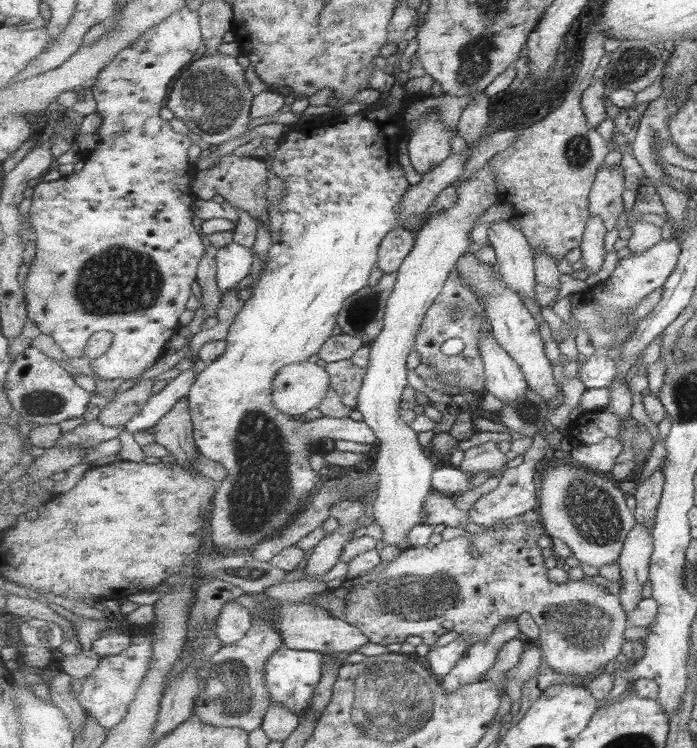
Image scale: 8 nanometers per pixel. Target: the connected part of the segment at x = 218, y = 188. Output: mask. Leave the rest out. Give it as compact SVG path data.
M227 154L219 159L213 168L197 171L194 175L194 194L197 199L211 200L215 194L220 194L225 200L231 202L251 213L259 224L265 223L267 229L271 230L271 218L269 218L269 201L267 201L267 190L269 190L269 168L263 158L255 156L235 156Z

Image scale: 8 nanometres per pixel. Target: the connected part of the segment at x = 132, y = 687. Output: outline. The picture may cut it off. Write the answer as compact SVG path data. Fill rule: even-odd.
M152 634L132 636L132 644L125 652L103 656L99 668L89 678L74 678L72 681L72 691L76 699L108 732L124 720L129 707L137 699L143 677L151 670L153 653L155 650Z

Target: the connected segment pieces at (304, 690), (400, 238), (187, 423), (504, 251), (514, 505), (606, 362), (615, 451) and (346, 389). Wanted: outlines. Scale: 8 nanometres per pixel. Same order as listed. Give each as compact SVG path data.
M284 644L275 654L269 657L267 665L265 665L267 688L271 692L272 702L279 702L287 710L301 716L303 710L307 710L312 704L319 682L323 678L323 664L325 664L324 653L294 649Z
M395 227L380 246L377 267L383 274L398 271L415 246L416 233Z
M185 397L156 424L153 436L155 442L170 451L178 466L193 475L199 475L194 468L195 459L200 456L194 438L195 432L193 414L189 408L189 400Z
M497 221L493 228L489 228L489 240L497 258L497 270L503 274L505 284L515 290L521 298L537 300L537 277L535 251L529 243L527 236L520 229L515 228L510 221Z
M543 436L534 437L529 450L525 452L524 461L516 468L505 468L499 474L501 480L499 486L486 495L481 496L468 510L470 522L479 524L484 528L498 525L498 521L507 520L515 516L522 516L531 510L537 509L540 505L539 495L539 469L541 462L545 460L545 446L547 442Z
M594 352L585 358L578 378L587 389L609 388L617 377L617 362L603 353Z
M605 438L595 444L579 444L572 448L569 458L591 471L609 474L616 466L623 444L618 438Z
M337 361L324 366L331 374L331 387L335 389L349 408L357 409L364 376L368 369L357 366L353 361Z

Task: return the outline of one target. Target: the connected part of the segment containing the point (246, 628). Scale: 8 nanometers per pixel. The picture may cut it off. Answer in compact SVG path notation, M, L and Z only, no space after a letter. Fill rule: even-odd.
M231 601L223 606L216 622L217 636L223 646L233 644L247 636L253 626L253 609Z

